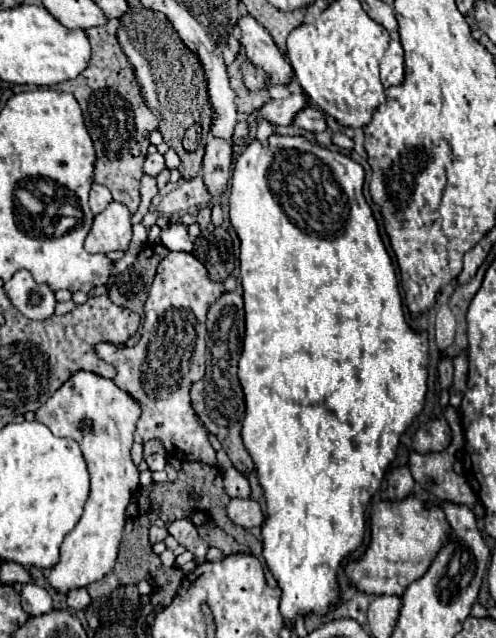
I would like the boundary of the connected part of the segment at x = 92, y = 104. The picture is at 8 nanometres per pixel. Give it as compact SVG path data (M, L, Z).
M108 20L104 26L92 26L86 30L92 44L92 58L88 68L74 80L60 82L58 90L70 92L84 116L84 124L96 148L94 162L94 182L106 186L116 202L128 206L134 214L140 204L140 178L144 176L142 164L146 160L146 150L150 146L150 132L158 128L158 118L150 112L146 102L142 102L140 86L134 78L134 70L128 64L122 48L116 40L118 20Z

